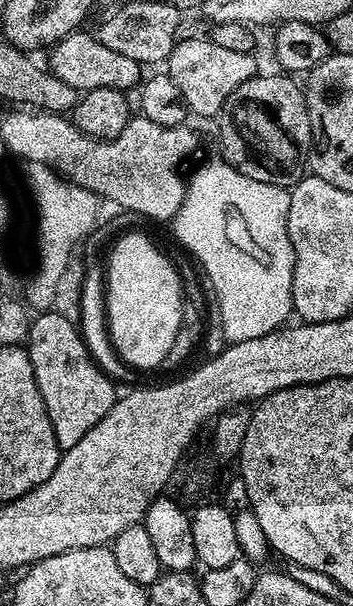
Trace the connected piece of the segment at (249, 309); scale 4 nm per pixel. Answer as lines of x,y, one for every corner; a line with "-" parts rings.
216,160
210,165
199,166
193,178
188,178
185,198
179,211
171,218
171,226
174,235
181,240
180,248
196,262
204,276
205,273
209,276
213,284
211,293
219,303
226,342
243,343
247,339
259,339
259,335
267,335
282,328
293,313
291,279
295,254
287,231
290,190
284,185
247,179
247,175
232,169
224,160

